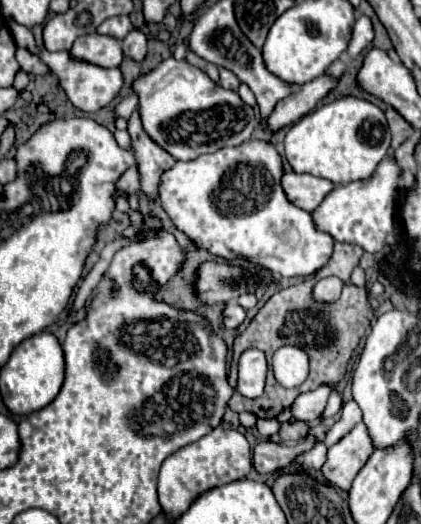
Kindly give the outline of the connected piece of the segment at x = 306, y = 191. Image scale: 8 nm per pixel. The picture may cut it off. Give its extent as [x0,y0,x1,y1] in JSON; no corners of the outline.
[282,171,336,213]

